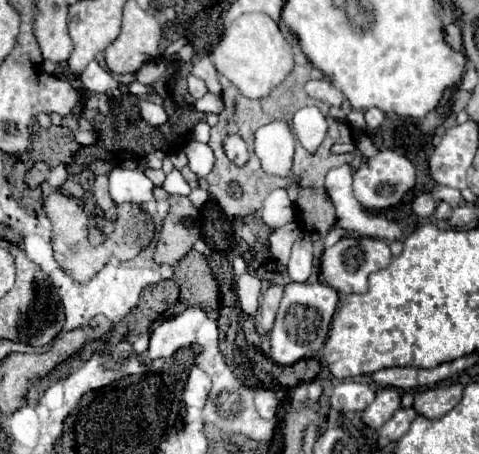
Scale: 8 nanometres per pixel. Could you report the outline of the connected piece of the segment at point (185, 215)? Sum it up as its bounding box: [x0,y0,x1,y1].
[154,196,200,266]

